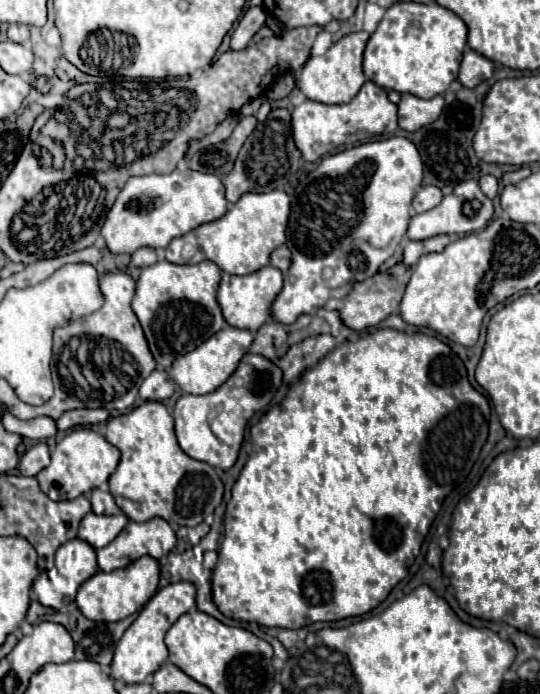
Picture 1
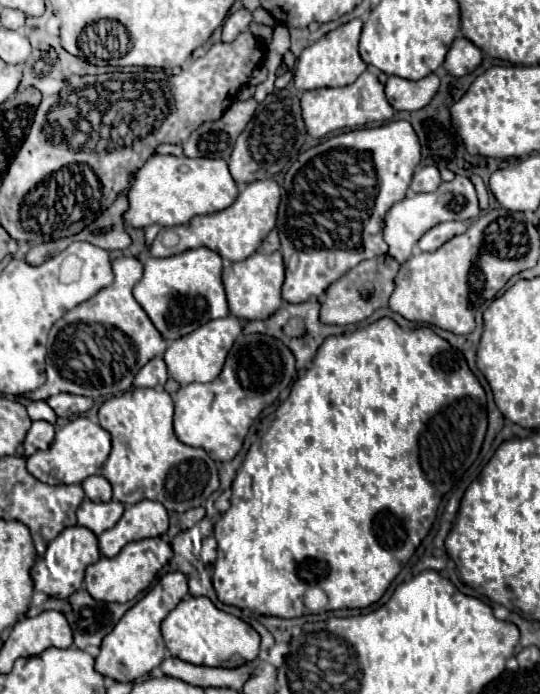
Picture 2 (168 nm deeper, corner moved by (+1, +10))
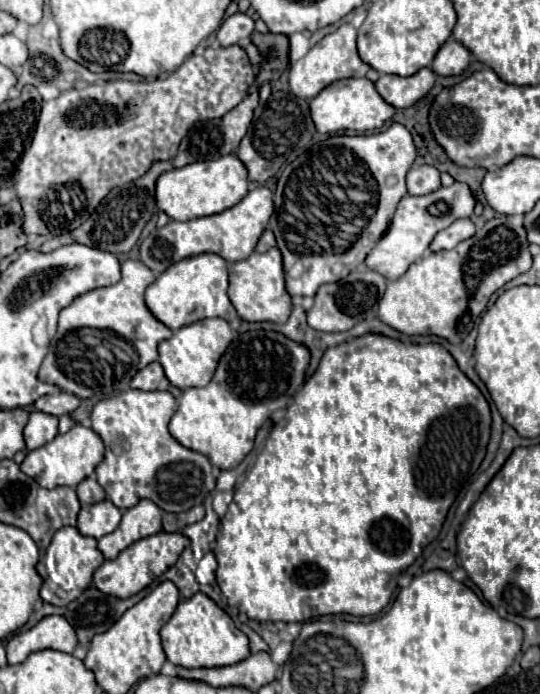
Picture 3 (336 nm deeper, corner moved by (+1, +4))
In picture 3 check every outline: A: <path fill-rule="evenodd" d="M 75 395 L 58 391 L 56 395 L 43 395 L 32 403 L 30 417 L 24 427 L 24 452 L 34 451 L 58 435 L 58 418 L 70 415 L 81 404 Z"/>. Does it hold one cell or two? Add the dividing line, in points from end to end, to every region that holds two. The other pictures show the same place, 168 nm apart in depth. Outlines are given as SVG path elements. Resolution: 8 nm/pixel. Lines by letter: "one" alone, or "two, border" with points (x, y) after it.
A: two, border (32, 409), (41, 410), (58, 417)

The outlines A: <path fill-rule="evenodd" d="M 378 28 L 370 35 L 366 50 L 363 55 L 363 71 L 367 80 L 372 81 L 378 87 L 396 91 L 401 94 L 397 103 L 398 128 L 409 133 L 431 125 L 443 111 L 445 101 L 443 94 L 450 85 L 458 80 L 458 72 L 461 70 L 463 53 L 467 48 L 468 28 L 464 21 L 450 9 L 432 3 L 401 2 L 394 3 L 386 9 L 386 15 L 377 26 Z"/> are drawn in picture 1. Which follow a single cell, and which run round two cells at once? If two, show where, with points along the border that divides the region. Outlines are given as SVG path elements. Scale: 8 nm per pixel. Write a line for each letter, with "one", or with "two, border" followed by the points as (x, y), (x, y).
A: two, border (401, 94), (409, 93), (426, 99), (437, 94), (442, 96)

